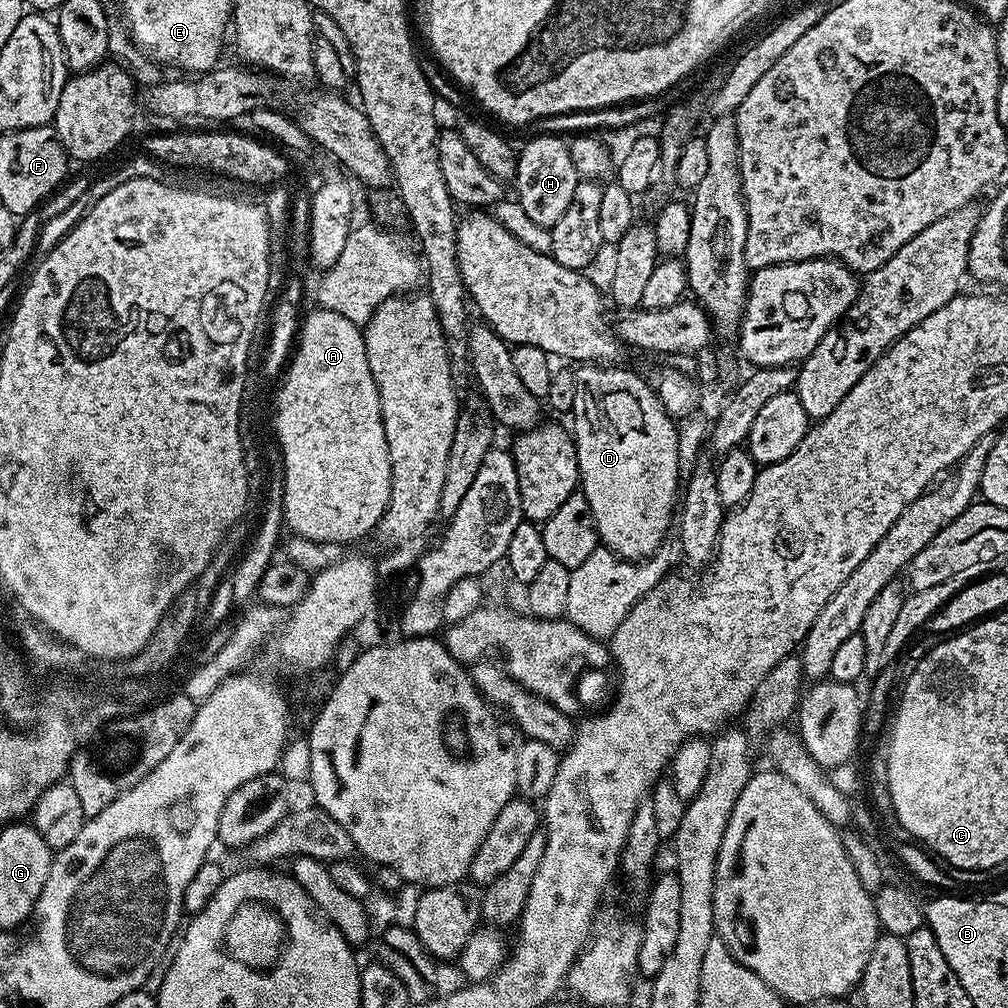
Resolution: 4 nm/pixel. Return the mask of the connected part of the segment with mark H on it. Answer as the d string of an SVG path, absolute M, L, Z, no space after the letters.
M536 136L519 149L516 157L516 175L514 198L526 210L530 222L549 230L566 214L570 202L574 199L574 186L582 179L574 170L574 158L570 158L569 141L560 136Z

